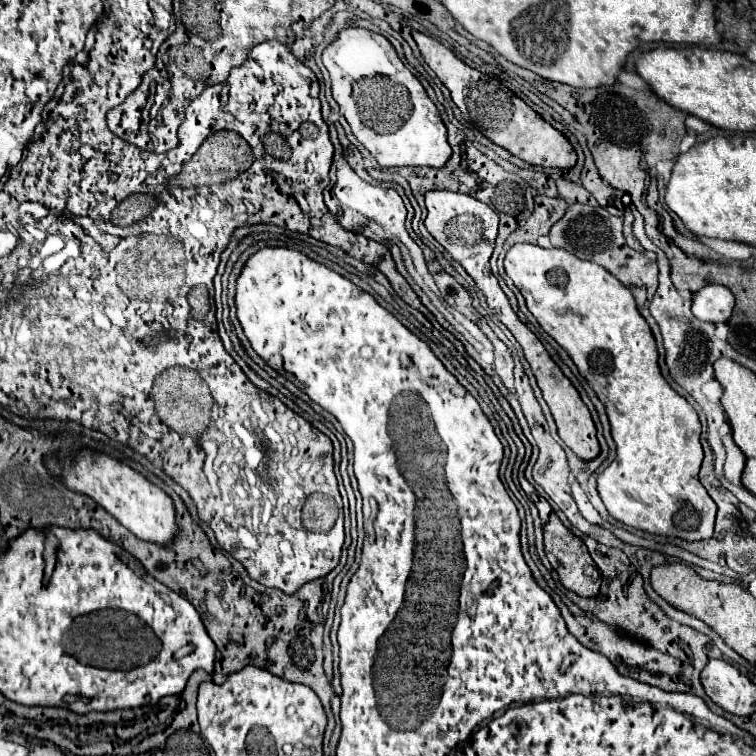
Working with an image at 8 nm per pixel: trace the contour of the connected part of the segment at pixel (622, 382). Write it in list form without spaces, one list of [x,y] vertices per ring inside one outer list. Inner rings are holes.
[[[535,244],[511,246],[505,256],[505,272],[525,296],[529,312],[537,318],[541,328],[571,356],[579,368],[579,374],[589,382],[607,410],[611,436],[617,444],[617,458],[615,464],[599,474],[597,488],[609,514],[625,526],[659,536],[683,540],[711,538],[717,506],[697,478],[703,460],[699,418],[693,406],[681,398],[661,376],[655,338],[649,324],[639,314],[631,290],[595,262],[579,260],[567,250],[547,250]]]

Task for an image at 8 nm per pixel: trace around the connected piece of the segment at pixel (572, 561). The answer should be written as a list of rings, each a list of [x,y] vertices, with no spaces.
[[[529,496],[541,510],[541,522],[543,522],[543,536],[545,536],[545,554],[551,562],[551,566],[555,568],[555,572],[559,574],[559,580],[561,584],[567,588],[567,590],[573,590],[575,594],[583,596],[583,598],[595,598],[599,594],[599,572],[595,572],[595,576],[589,576],[585,572],[585,568],[589,566],[595,566],[589,552],[587,552],[587,546],[583,546],[583,540],[577,538],[575,534],[571,534],[563,522],[555,516],[555,512],[551,510],[551,506],[541,498],[541,496]]]

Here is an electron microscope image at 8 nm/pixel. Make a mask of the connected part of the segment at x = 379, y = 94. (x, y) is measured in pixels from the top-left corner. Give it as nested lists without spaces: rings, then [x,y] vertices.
[[[347,28],[323,50],[321,58],[331,74],[333,98],[341,106],[355,138],[383,168],[445,166],[451,158],[447,128],[421,82],[399,60],[385,36],[365,28]]]

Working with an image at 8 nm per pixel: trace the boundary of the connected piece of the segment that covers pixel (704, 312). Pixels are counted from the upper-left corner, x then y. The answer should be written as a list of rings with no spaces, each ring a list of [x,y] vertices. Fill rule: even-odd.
[[[707,284],[697,294],[693,294],[693,314],[703,322],[727,322],[735,306],[729,288],[719,284]]]

